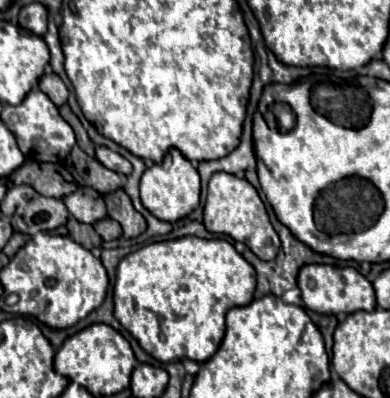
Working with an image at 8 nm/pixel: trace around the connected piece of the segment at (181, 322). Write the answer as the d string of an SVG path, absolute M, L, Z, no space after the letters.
M182 236L166 242L152 242L120 260L114 284L114 316L156 360L176 362L182 358L192 358L196 362L206 362L218 350L224 338L226 312L234 306L248 304L254 298L254 290L254 268L236 252L228 240Z

